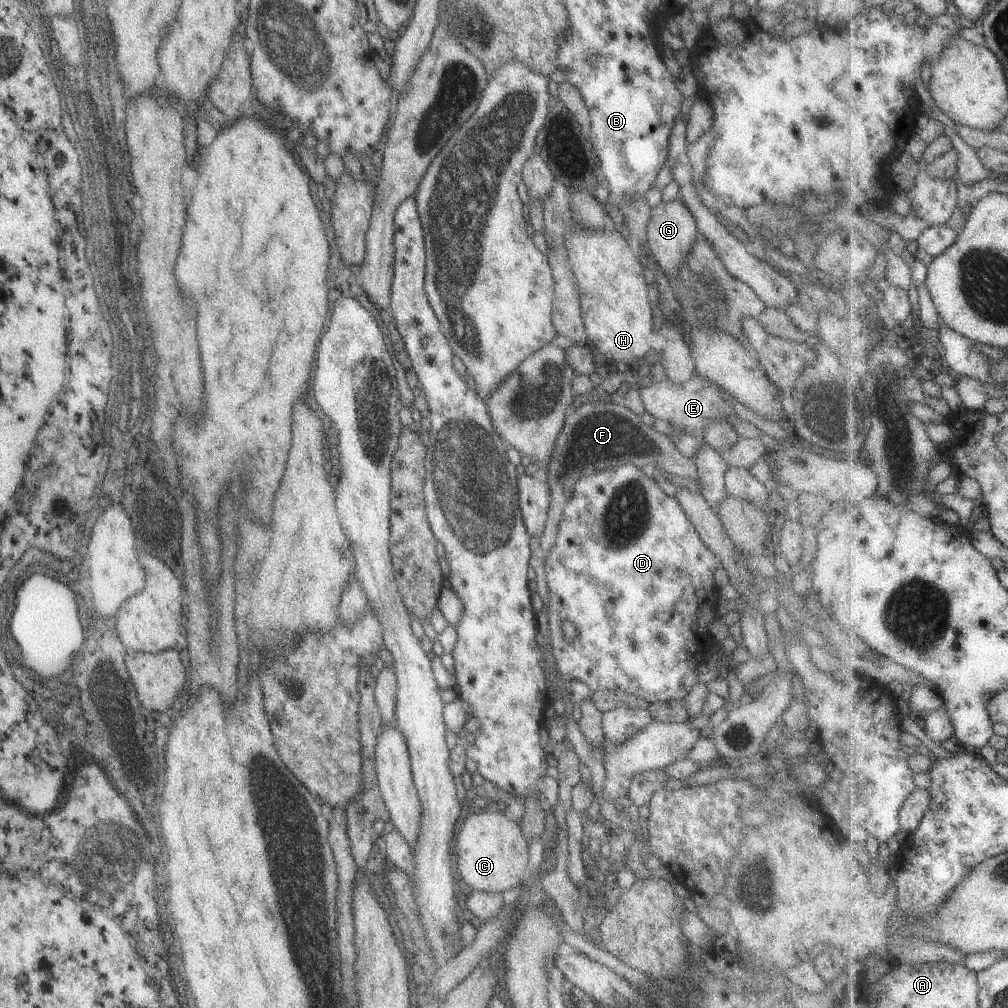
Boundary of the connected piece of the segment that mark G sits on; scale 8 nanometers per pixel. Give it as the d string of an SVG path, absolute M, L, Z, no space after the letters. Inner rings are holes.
M676 198L673 202L660 202L657 206L649 209L649 220L646 224L647 252L653 256L657 266L662 270L661 274L669 282L680 267L680 263L688 256L696 239L695 223L691 218L686 206Z

